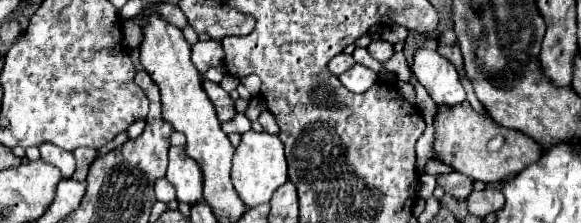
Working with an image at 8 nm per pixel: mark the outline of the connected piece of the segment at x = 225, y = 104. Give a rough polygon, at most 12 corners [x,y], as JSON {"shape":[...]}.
{"shape":[[204,82],[220,122],[236,116],[232,98],[220,84]]}

